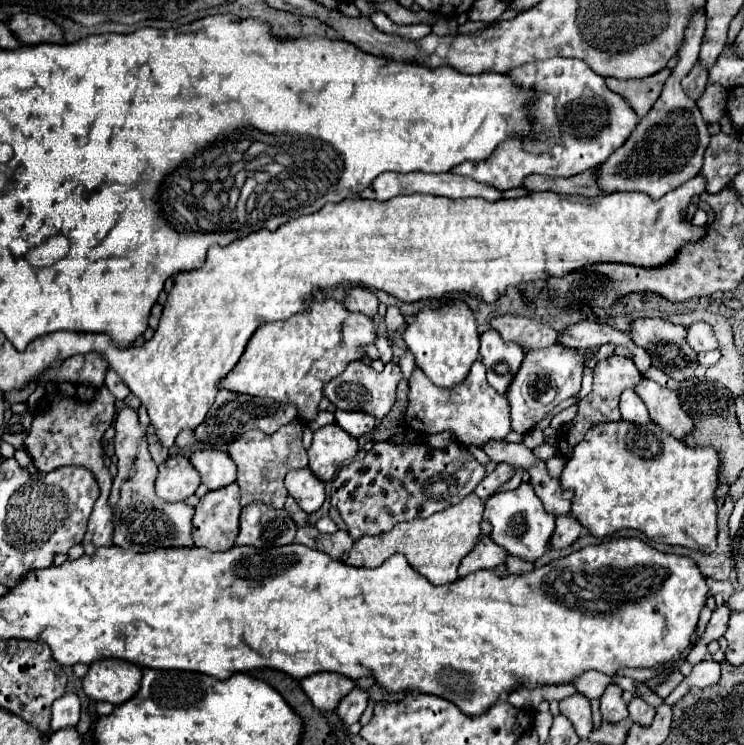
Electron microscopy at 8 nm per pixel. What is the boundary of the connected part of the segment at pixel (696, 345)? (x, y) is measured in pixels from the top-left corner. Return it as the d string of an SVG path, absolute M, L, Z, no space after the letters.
M694 322L688 328L688 344L696 350L696 352L704 352L704 350L718 350L718 340L714 336L712 326L708 326L706 322Z

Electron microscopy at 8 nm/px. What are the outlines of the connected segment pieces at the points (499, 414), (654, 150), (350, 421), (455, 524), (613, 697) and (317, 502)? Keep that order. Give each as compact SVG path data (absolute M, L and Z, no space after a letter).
M480 360L474 362L472 372L468 378L456 386L456 390L440 390L434 386L424 372L416 368L410 378L410 394L408 394L408 408L406 408L406 422L420 432L438 434L442 430L450 430L456 434L458 442L484 446L490 440L504 440L510 428L510 404L506 398L500 398L496 390L486 380L484 366Z
M696 12L694 18L690 20L686 34L684 34L684 44L678 52L678 64L672 70L670 78L666 80L660 98L654 102L650 112L638 122L638 126L632 130L628 140L610 154L610 158L594 168L596 172L596 182L602 190L602 194L612 194L612 192L644 192L652 200L662 198L666 192L672 188L684 184L686 180L694 178L700 168L702 168L702 156L710 144L710 132L708 124L702 120L702 114L692 102L682 86L680 80L692 70L692 66L698 60L700 44L704 38L704 14Z
M336 410L334 412L336 416L336 424L342 426L352 438L360 438L368 432L374 430L376 426L376 420L370 416L370 414L360 414L360 412L342 412L342 410Z
M470 494L460 504L454 504L452 508L446 508L444 512L436 512L426 520L410 520L396 524L390 532L378 534L378 536L364 536L354 542L352 550L344 554L342 562L350 566L364 566L364 568L376 568L384 560L388 560L392 554L402 552L410 566L416 568L422 576L426 576L432 584L452 584L458 580L458 564L462 558L480 542L482 536L482 514L484 514L484 502Z
M610 684L606 688L606 692L600 698L600 712L602 712L602 720L604 722L622 722L624 718L628 718L628 710L626 704L622 702L622 690L616 684Z
M308 468L302 470L290 470L286 474L286 488L288 494L298 502L298 506L312 514L324 504L324 482L320 482Z

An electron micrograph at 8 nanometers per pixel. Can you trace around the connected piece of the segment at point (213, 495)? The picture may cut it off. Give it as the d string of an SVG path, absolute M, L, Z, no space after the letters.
M228 484L220 490L212 490L200 498L196 506L196 514L192 518L192 540L196 546L202 546L210 552L228 550L234 546L236 536L240 534L240 488L236 484Z

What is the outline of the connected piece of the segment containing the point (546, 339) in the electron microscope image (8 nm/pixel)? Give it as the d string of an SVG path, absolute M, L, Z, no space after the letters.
M502 316L502 318L492 320L490 328L498 330L506 342L516 342L518 346L522 346L526 352L560 344L558 342L560 336L556 330L552 330L550 326L540 324L532 318Z

